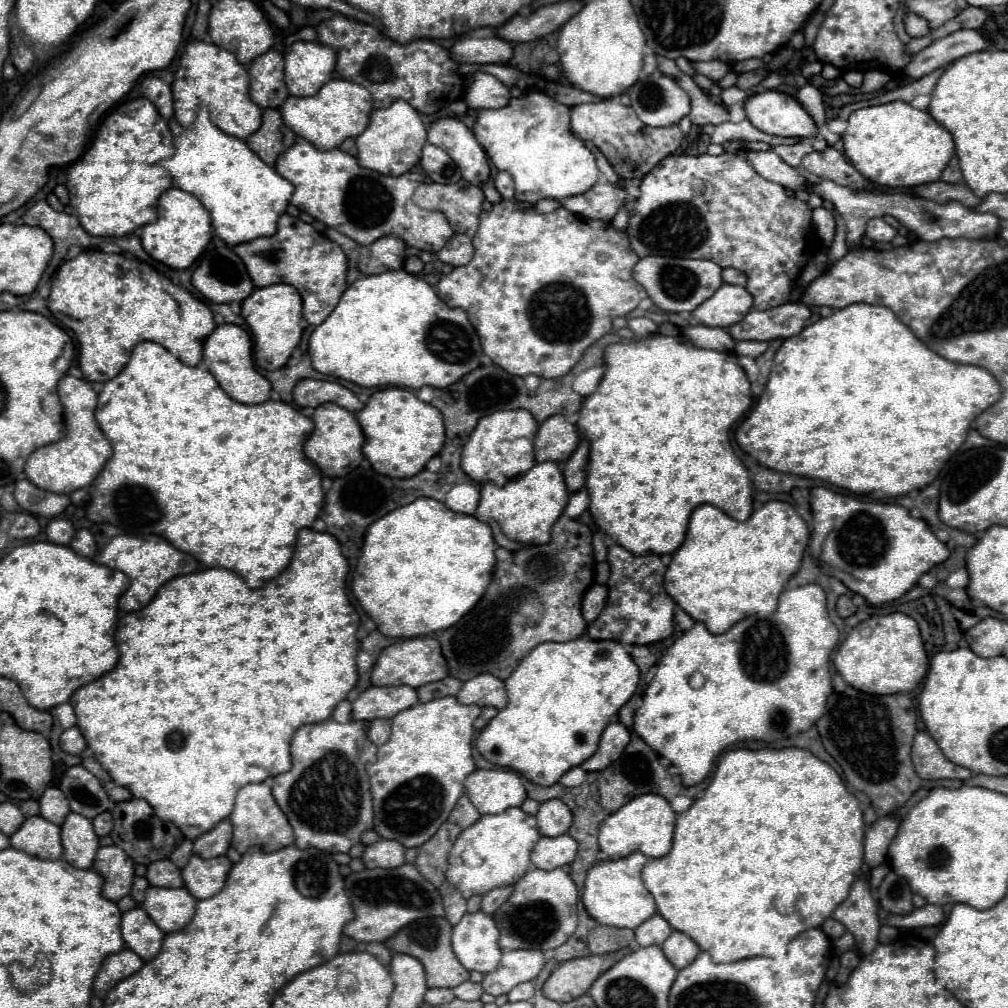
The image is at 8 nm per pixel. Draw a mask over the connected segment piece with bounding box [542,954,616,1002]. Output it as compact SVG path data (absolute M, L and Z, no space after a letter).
M602 954L602 956L586 956L562 962L550 978L544 982L542 992L546 998L556 1002L570 1002L590 988L590 984L616 964L616 954Z

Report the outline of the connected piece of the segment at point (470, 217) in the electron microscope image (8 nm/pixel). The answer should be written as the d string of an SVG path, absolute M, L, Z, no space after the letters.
M460 180L456 184L420 184L414 192L414 204L420 208L440 210L450 220L456 234L474 236L482 212L482 188Z

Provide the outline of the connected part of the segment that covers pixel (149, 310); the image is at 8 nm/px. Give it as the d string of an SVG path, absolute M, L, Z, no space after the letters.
M100 250L80 252L76 258L60 264L50 288L48 310L54 316L64 314L78 322L86 322L86 330L80 326L80 330L74 330L74 336L80 344L78 364L88 382L106 382L114 378L126 366L126 360L130 360L132 348L144 340L164 346L186 366L196 366L202 360L202 344L206 336L216 328L210 308L182 287L172 284L158 270L136 258L124 254L106 254Z

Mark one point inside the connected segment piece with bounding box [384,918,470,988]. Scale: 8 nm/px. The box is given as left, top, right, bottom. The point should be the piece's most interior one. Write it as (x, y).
(428, 940)

